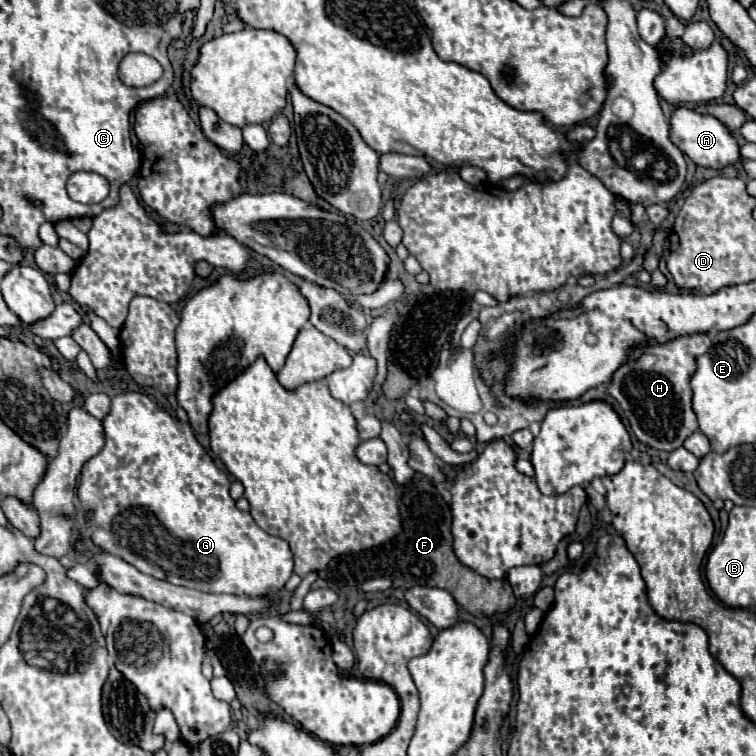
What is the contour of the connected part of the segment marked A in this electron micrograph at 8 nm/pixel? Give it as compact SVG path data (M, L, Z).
M677 106L671 114L671 124L669 124L669 136L671 142L685 154L689 156L697 166L705 168L725 168L731 166L733 162L741 160L739 156L739 146L729 134L729 130L713 116L709 114L699 114L695 110L689 110L685 106Z

